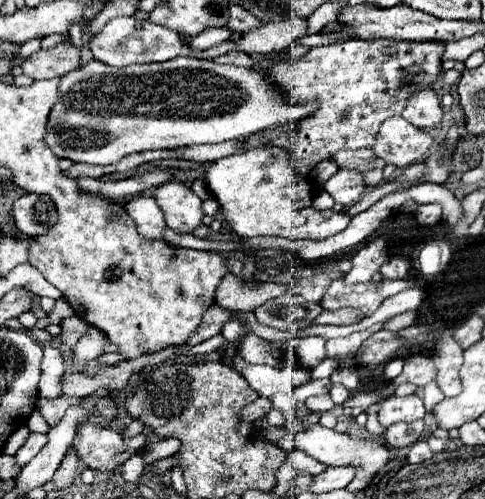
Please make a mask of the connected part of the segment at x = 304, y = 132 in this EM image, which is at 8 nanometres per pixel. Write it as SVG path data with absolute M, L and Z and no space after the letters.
M344 40L344 42L332 42L328 46L318 46L312 48L304 58L298 62L274 62L270 68L270 78L272 82L278 84L280 90L288 92L294 102L310 102L318 98L320 108L318 114L312 114L310 118L304 118L298 122L298 134L296 134L296 144L290 150L292 162L300 160L328 160L332 158L338 150L350 148L358 150L364 146L374 146L376 134L380 124L394 116L400 114L406 108L408 98L418 92L430 88L442 72L442 56L444 56L444 44L442 42L406 42L406 40Z

